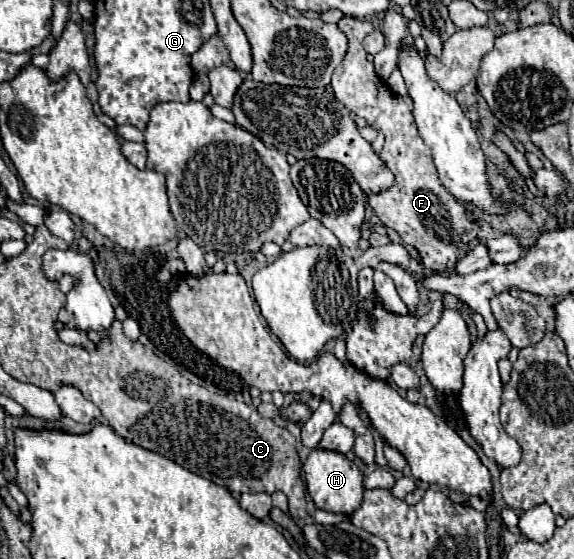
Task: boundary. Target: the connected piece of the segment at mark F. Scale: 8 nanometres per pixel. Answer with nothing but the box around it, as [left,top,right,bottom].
[332,17,478,269]

